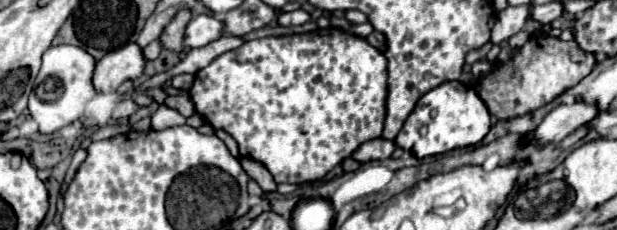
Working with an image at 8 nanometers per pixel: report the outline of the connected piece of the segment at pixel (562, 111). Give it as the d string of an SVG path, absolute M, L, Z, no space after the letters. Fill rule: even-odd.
M576 100L574 104L560 104L542 120L542 124L530 136L540 144L556 144L580 126L592 122L596 116L600 116L598 104L590 104L584 100Z

